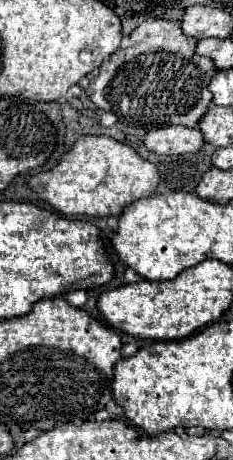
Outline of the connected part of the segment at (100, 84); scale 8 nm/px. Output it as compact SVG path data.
M147 19L129 39L131 45L113 53L91 77L89 99L99 109L111 109L125 125L195 127L211 101L207 87L215 75L213 61L195 55L197 39L183 35L179 21L165 19Z

